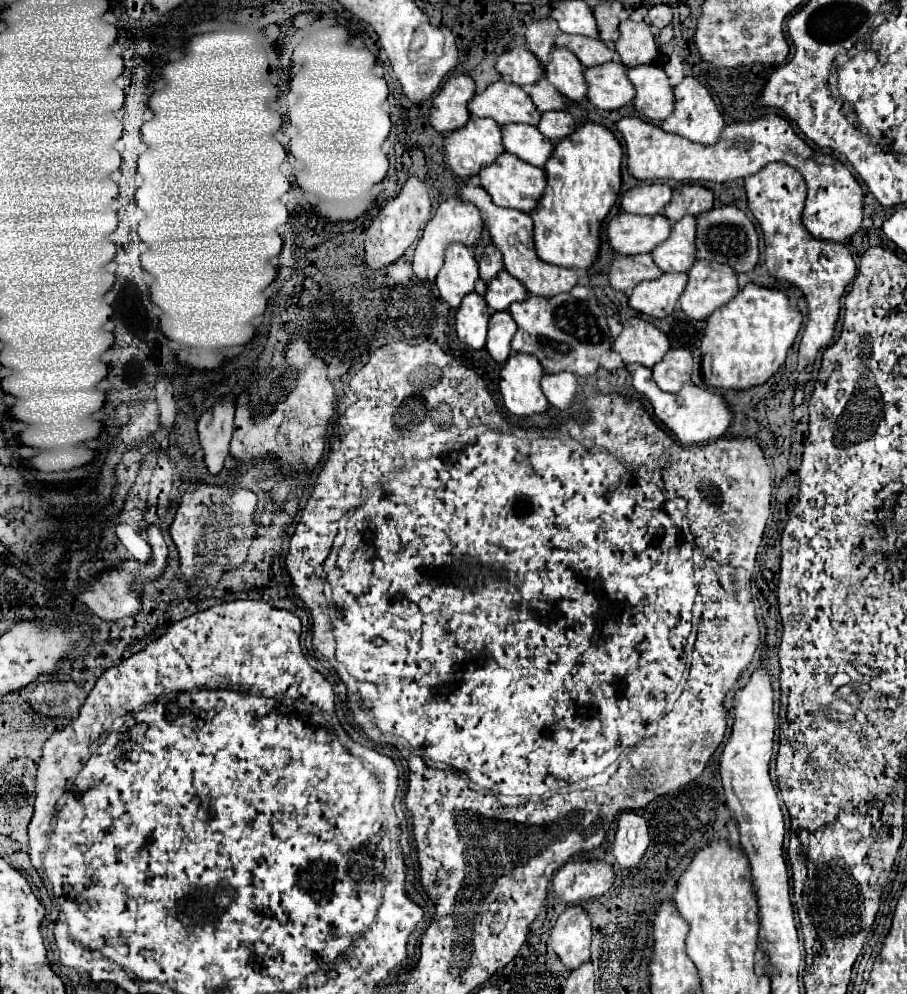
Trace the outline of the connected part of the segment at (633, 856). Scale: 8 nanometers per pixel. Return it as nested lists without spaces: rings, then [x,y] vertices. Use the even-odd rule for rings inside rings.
[[[623,812],[617,820],[613,854],[623,868],[637,866],[649,846],[649,828],[645,818],[635,812]]]

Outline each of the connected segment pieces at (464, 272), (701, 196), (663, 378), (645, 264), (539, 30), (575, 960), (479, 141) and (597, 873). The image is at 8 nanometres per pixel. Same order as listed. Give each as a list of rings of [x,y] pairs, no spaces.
[[[451,244],[447,248],[445,264],[435,280],[441,298],[449,306],[459,308],[463,298],[475,290],[477,280],[479,280],[479,268],[477,260],[473,258],[473,252],[463,244]]]
[[[685,184],[679,190],[675,190],[671,204],[665,206],[665,216],[673,222],[681,220],[685,214],[701,214],[713,208],[713,192],[699,184]]]
[[[671,348],[665,358],[653,366],[653,380],[663,392],[679,392],[691,380],[691,370],[691,352],[685,348]]]
[[[651,254],[639,256],[619,256],[611,262],[609,282],[615,290],[631,292],[643,280],[655,280],[663,274],[659,266],[655,266]]]
[[[553,18],[537,20],[527,28],[527,34],[525,34],[527,46],[541,60],[543,66],[547,66],[547,62],[549,62],[549,52],[553,50],[557,30],[559,28],[557,28],[557,22]]]
[[[569,906],[555,922],[551,946],[569,970],[587,962],[591,956],[591,916],[581,906]]]
[[[475,118],[445,138],[445,166],[459,178],[477,176],[483,166],[495,162],[503,150],[501,128],[491,118]]]
[[[575,858],[555,874],[551,888],[563,902],[577,904],[585,898],[605,894],[613,880],[613,870],[603,860]]]

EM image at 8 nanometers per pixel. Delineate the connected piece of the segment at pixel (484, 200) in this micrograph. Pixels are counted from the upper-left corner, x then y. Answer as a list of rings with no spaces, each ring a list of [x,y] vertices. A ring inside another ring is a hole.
[[[459,180],[457,182],[457,196],[463,202],[469,202],[469,204],[479,208],[479,212],[481,212],[487,228],[489,228],[493,244],[503,254],[505,270],[513,278],[523,282],[523,286],[531,294],[535,294],[535,296],[555,296],[555,294],[561,294],[561,292],[569,292],[577,284],[577,270],[575,268],[561,268],[561,266],[555,266],[555,264],[545,264],[543,260],[537,258],[535,248],[533,248],[533,220],[531,220],[529,214],[519,212],[519,210],[497,208],[491,202],[491,196],[481,186],[475,186],[471,182]],[[523,238],[527,238],[527,240],[523,242]]]

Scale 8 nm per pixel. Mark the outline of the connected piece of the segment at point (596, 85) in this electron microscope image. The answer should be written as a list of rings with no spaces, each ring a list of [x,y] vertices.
[[[605,62],[601,66],[585,68],[589,84],[587,98],[601,110],[617,110],[633,102],[635,88],[627,78],[627,68],[621,62]]]

